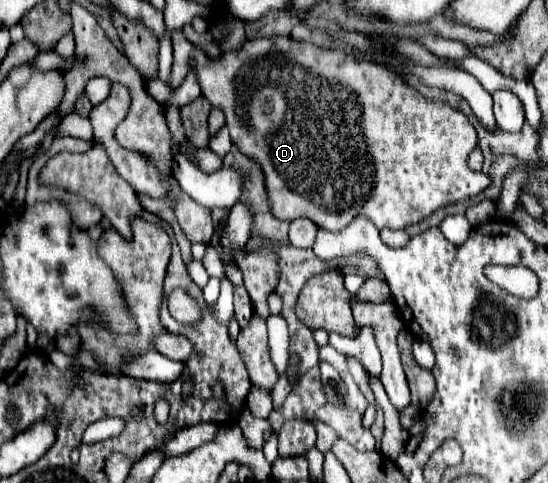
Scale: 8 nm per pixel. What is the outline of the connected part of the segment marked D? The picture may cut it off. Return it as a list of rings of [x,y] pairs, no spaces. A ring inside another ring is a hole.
[[[173,31],[173,65],[171,65],[171,75],[169,75],[169,87],[177,89],[187,71],[189,71],[189,59],[195,57],[197,59],[197,75],[199,75],[199,85],[203,91],[203,97],[213,105],[225,111],[227,117],[227,127],[231,131],[231,139],[233,143],[251,159],[255,159],[263,173],[265,173],[265,181],[267,181],[267,193],[269,193],[269,203],[271,209],[275,213],[275,217],[279,219],[299,219],[305,217],[309,221],[313,221],[317,227],[323,227],[327,231],[343,231],[345,227],[349,227],[353,223],[353,219],[357,215],[367,217],[379,231],[381,229],[407,229],[409,225],[415,225],[419,221],[423,221],[425,217],[429,217],[431,213],[435,213],[437,209],[457,203],[461,199],[467,197],[475,197],[481,191],[485,191],[487,187],[491,187],[491,177],[485,173],[475,173],[467,167],[467,157],[469,153],[477,147],[477,131],[475,127],[469,123],[469,119],[461,113],[451,109],[447,103],[435,103],[425,99],[417,89],[409,87],[397,73],[393,73],[391,69],[383,67],[383,65],[375,65],[373,61],[365,59],[365,57],[353,57],[347,55],[343,51],[329,51],[329,49],[321,49],[315,47],[311,43],[303,43],[303,41],[293,41],[291,37],[281,37],[281,35],[273,35],[273,37],[257,37],[251,39],[243,45],[243,49],[239,51],[227,51],[223,53],[219,59],[209,59],[205,53],[197,51],[193,43],[189,43],[185,39],[185,35],[181,31]]]

